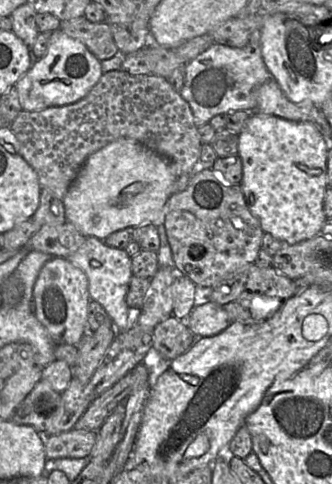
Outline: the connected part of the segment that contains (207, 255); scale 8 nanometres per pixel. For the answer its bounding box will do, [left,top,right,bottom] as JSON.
[162,168,265,287]

